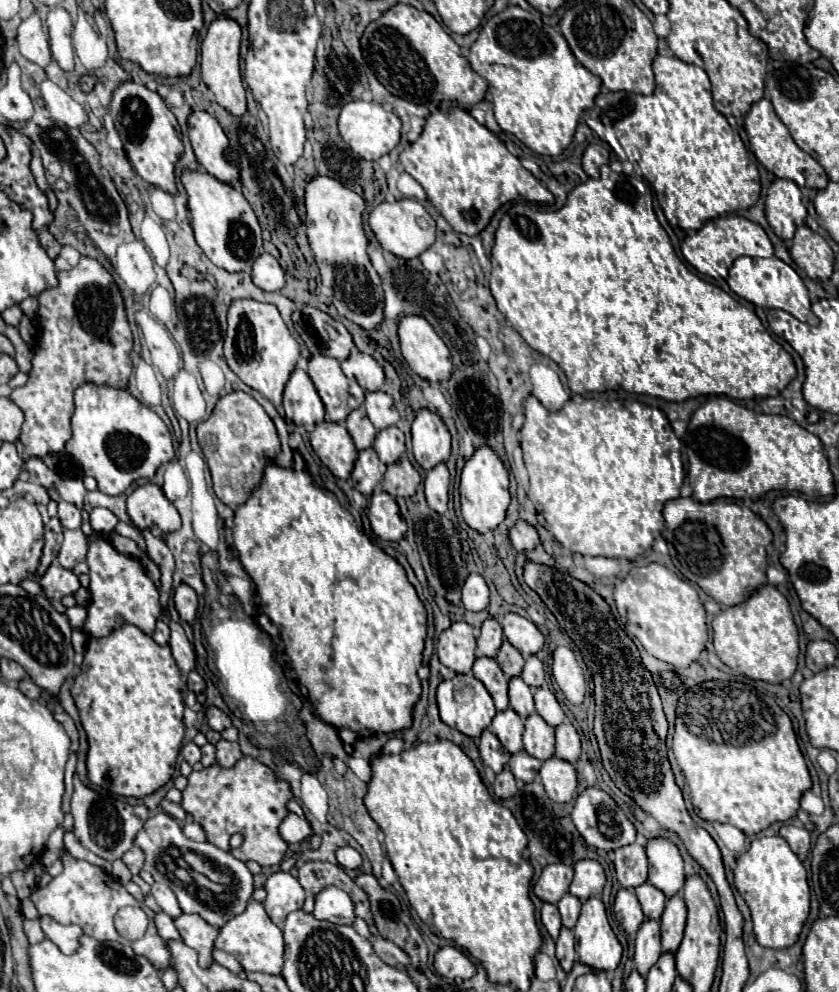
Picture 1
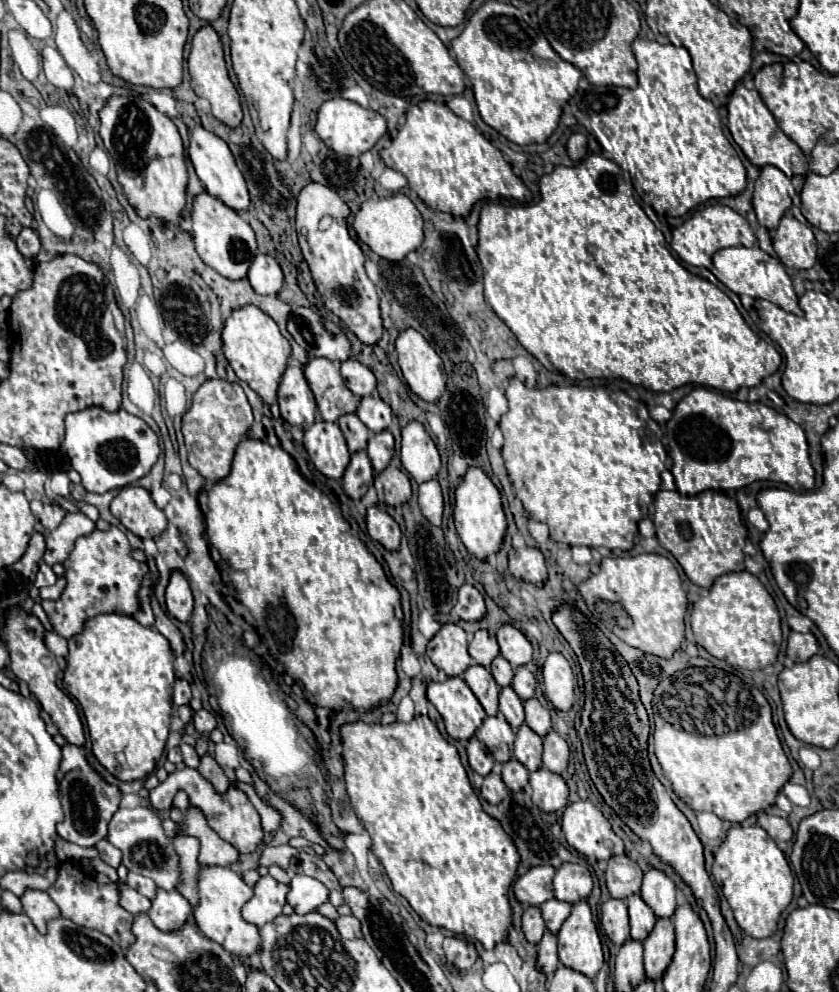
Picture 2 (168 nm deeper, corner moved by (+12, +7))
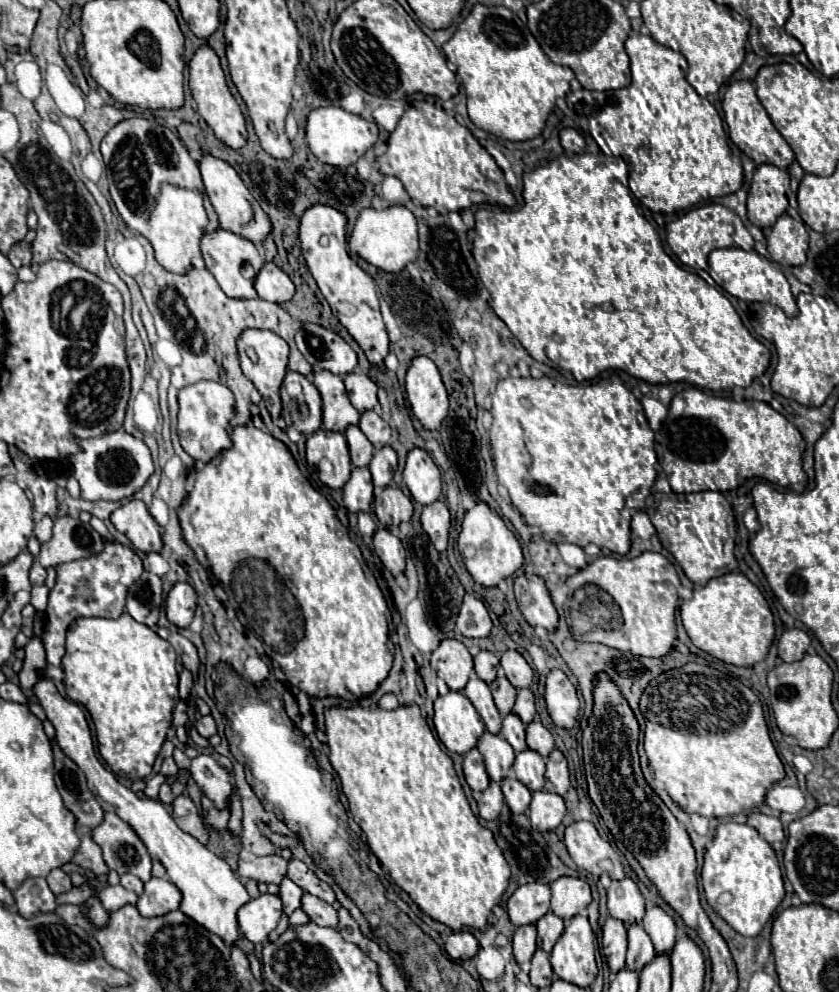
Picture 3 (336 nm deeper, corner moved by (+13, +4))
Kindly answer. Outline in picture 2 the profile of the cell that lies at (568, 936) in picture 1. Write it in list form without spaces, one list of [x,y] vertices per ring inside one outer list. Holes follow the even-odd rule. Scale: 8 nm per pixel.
[[[546,930],[540,944],[538,944],[538,960],[536,960],[536,968],[542,970],[546,976],[552,976],[554,970],[558,968],[558,950],[556,950],[556,946],[558,946],[556,934]]]

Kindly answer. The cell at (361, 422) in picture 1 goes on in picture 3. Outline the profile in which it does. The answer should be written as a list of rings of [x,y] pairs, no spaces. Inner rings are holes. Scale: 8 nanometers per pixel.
[[[355,425],[345,431],[345,437],[347,437],[349,453],[351,453],[351,463],[355,467],[367,467],[373,457],[375,447],[369,443],[369,439],[363,435],[363,431]]]

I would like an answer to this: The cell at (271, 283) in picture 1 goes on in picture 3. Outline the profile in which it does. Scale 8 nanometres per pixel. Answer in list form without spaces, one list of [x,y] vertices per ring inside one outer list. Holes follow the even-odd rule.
[[[265,263],[259,275],[255,277],[257,295],[265,301],[273,303],[287,303],[295,295],[295,285],[275,263]]]

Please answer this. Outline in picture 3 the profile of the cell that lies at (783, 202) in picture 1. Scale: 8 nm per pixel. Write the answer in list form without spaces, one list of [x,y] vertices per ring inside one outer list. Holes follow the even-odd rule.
[[[759,165],[753,181],[751,181],[751,189],[749,189],[749,197],[747,197],[747,217],[753,225],[765,229],[771,227],[777,217],[787,209],[787,195],[785,191],[789,189],[789,173],[785,169],[779,169],[775,165]]]

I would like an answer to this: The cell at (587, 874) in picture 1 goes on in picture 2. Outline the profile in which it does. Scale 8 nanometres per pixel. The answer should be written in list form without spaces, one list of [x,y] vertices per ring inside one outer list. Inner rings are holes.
[[[564,862],[554,876],[554,896],[558,900],[576,904],[592,892],[592,874],[586,866],[576,862]]]

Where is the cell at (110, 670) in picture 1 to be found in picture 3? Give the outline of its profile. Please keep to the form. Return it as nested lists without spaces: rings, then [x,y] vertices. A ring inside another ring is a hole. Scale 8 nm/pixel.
[[[129,613],[117,619],[103,617],[79,617],[67,629],[67,643],[63,655],[63,673],[67,697],[75,703],[85,705],[91,713],[95,735],[99,741],[99,753],[113,773],[127,779],[145,779],[151,773],[153,761],[165,741],[167,729],[171,727],[171,713],[177,705],[177,653],[173,645],[161,639],[153,629],[137,623]]]

